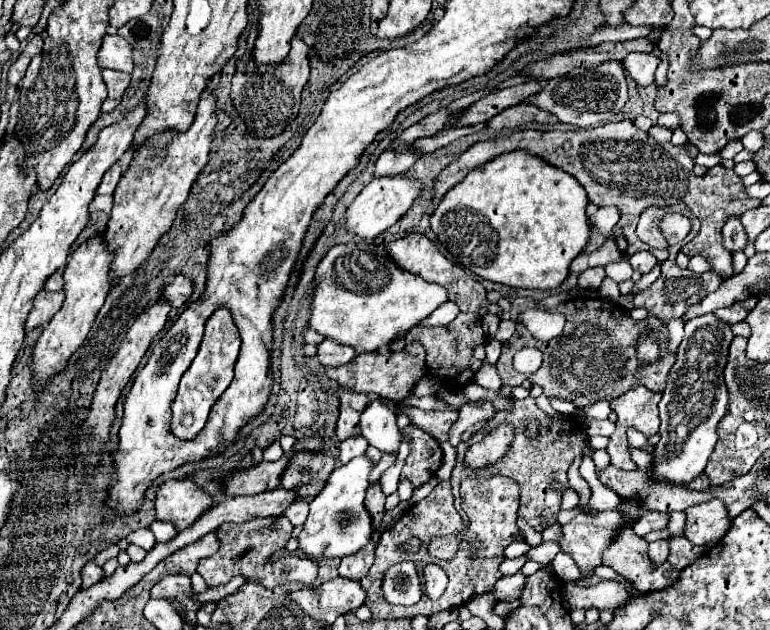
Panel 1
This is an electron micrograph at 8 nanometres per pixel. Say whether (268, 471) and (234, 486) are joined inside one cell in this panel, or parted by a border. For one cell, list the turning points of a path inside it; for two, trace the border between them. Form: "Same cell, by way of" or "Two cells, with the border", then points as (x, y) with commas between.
Same cell, by way of (250, 480)

